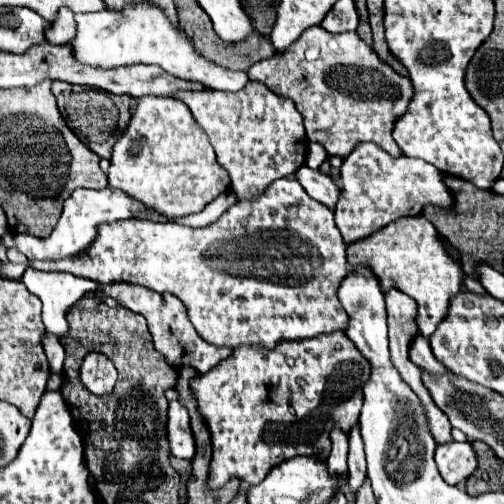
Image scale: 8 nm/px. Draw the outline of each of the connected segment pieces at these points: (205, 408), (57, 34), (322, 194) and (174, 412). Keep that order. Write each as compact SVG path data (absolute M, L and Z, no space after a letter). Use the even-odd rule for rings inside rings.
M333 331L329 335L319 335L319 337L313 337L313 339L297 341L297 343L281 343L281 347L275 347L273 351L249 351L249 347L233 349L231 357L217 363L209 373L203 373L203 375L197 375L197 377L191 379L191 393L197 399L197 409L203 415L207 429L211 433L213 457L211 457L211 463L209 463L209 479L207 479L209 489L219 489L227 481L231 481L233 477L245 481L247 485L259 485L273 467L277 467L279 463L283 463L291 457L297 457L297 455L317 457L317 453L321 453L325 447L331 447L329 433L335 425L339 425L345 431L345 435L349 435L349 431L355 425L359 425L359 413L361 413L361 405L363 405L363 387L369 381L369 377L371 377L371 363L363 357L363 353L355 347L355 343L349 341L345 331Z
M61 9L59 13L59 21L51 25L51 29L47 31L47 41L53 45L65 45L73 39L75 35L75 21L73 21L73 13Z
M307 165L301 167L301 171L297 171L295 177L305 187L309 197L313 197L315 201L327 205L329 209L335 209L337 201L343 195L343 191L335 185L335 181L329 175L323 175L323 173L315 171L315 169L309 169Z
M179 401L169 403L167 411L167 441L171 455L191 459L193 457L193 433L189 427L189 415Z

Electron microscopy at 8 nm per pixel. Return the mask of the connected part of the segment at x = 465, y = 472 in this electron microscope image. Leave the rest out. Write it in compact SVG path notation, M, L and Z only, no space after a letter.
M451 441L447 445L437 447L435 463L439 467L441 477L449 485L459 485L467 481L477 471L477 465L479 465L477 453L471 441Z

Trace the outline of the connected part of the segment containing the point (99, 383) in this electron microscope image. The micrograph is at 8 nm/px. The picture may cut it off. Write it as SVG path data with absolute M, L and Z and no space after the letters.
M89 351L79 367L79 379L93 395L109 395L117 381L117 369L103 353Z

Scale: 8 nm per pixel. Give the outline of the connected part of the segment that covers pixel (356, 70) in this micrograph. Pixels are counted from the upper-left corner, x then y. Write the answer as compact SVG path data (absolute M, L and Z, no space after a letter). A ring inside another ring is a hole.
M321 25L307 29L301 39L297 39L295 47L283 53L275 53L271 59L255 63L247 71L249 79L265 83L275 95L291 99L297 111L305 119L307 139L311 143L319 143L325 147L329 157L345 159L359 143L375 143L385 149L393 157L401 157L403 151L393 139L393 125L399 117L405 115L409 109L409 101L413 99L413 83L409 77L399 75L393 71L391 65L383 63L379 55L369 47L357 33L339 33L331 35Z

